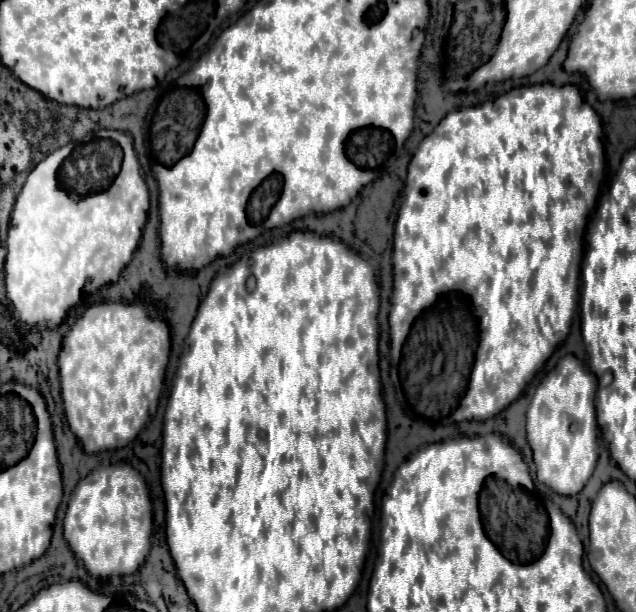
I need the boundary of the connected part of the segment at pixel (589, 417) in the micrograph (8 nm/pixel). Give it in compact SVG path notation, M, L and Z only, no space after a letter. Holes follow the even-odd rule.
M574 354L558 360L554 370L540 382L526 414L526 436L538 466L536 476L554 492L572 496L578 494L592 476L598 462L598 424L594 396L598 378ZM572 422L576 430L572 432Z

